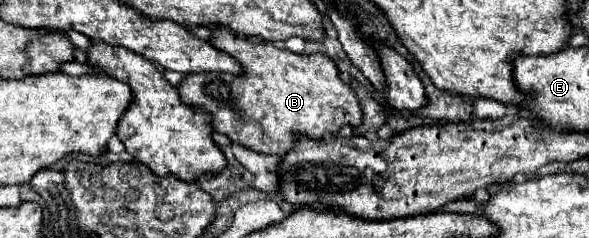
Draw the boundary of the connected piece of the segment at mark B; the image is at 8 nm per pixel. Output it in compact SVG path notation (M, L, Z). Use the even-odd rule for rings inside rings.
M223 28L213 30L211 44L239 60L243 74L189 74L177 90L185 104L211 112L213 130L225 134L231 142L259 154L285 156L297 136L321 140L327 134L337 134L343 126L361 126L363 112L359 98L353 88L339 78L339 70L329 56L295 54L279 50L269 42L253 44Z

